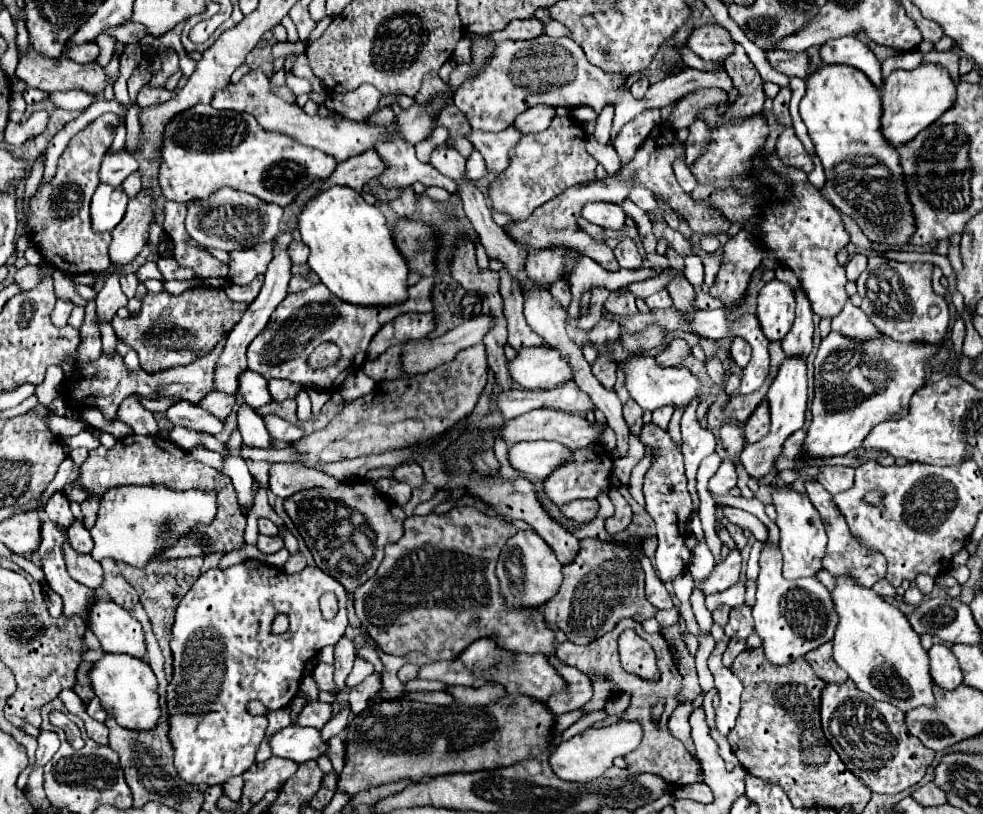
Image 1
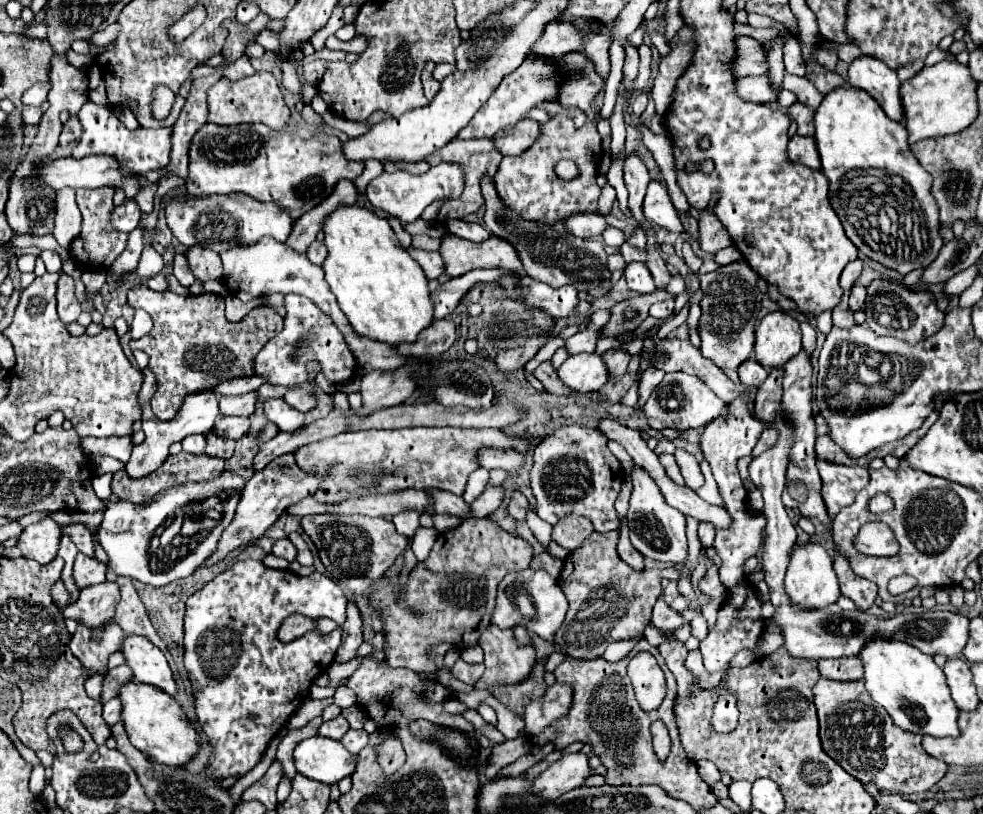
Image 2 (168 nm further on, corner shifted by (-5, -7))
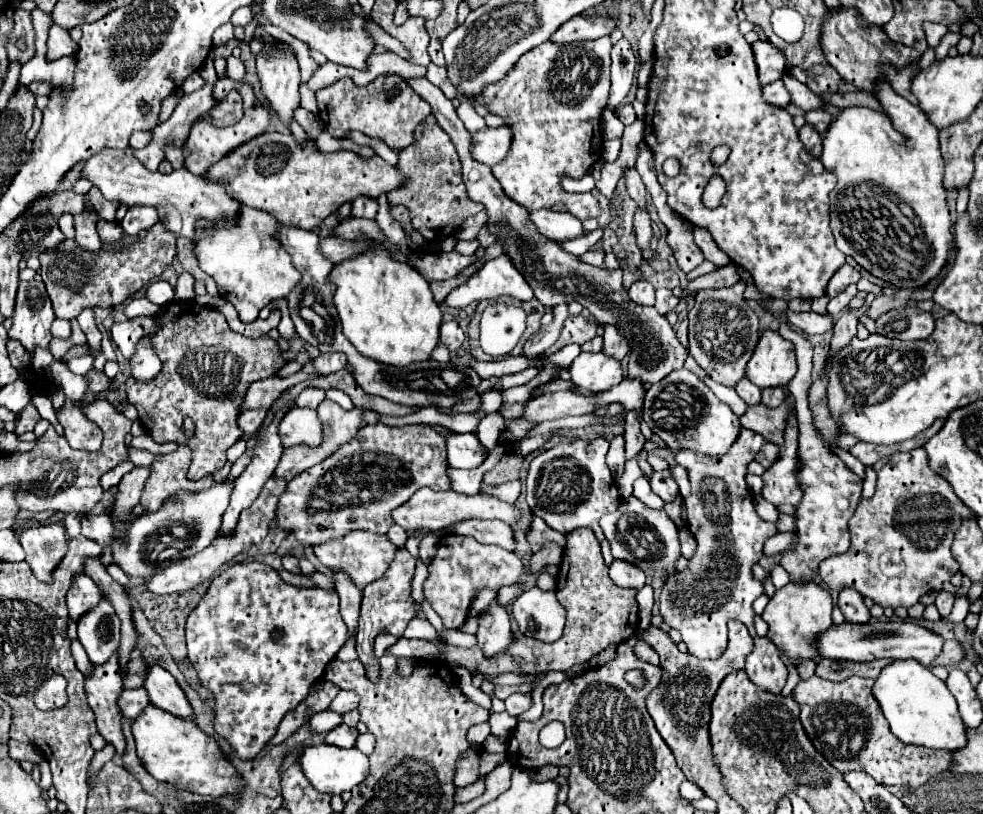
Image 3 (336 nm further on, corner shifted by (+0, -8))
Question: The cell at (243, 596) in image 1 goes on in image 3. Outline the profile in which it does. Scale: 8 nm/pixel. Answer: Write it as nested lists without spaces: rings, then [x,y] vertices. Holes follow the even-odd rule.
[[[257,561],[237,563],[237,565],[229,567],[229,569],[225,569],[219,577],[215,577],[213,583],[209,585],[207,593],[205,593],[203,599],[199,601],[199,605],[191,611],[185,629],[187,629],[189,661],[193,663],[195,671],[199,673],[199,679],[201,679],[203,687],[207,687],[209,691],[213,691],[215,701],[217,701],[215,717],[213,717],[215,729],[217,729],[217,733],[221,733],[221,735],[231,743],[233,751],[235,751],[241,759],[253,759],[253,757],[275,737],[277,727],[279,727],[279,723],[283,721],[283,717],[285,717],[289,711],[293,711],[293,709],[309,695],[311,687],[323,677],[325,667],[329,665],[331,659],[335,659],[337,651],[345,645],[345,641],[347,641],[347,637],[349,637],[349,635],[347,635],[347,625],[343,623],[341,613],[339,613],[339,597],[337,597],[335,591],[333,591],[333,593],[327,593],[327,591],[323,591],[323,589],[319,589],[319,587],[317,587],[317,589],[297,589],[297,587],[291,587],[291,585],[287,585],[287,583],[279,577],[279,573],[277,573],[273,567],[263,565],[263,563],[257,563]],[[273,631],[279,631],[279,633],[283,633],[283,635],[281,635],[279,639],[275,639],[275,637],[271,635]]]

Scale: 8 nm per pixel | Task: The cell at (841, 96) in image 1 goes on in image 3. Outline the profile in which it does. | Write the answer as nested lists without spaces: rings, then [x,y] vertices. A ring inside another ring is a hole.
[[[881,81],[879,85],[881,87],[877,87],[875,97],[889,117],[873,109],[851,107],[837,115],[823,137],[821,163],[839,179],[837,187],[829,195],[831,231],[837,241],[837,249],[853,257],[877,279],[891,283],[895,289],[919,289],[941,275],[941,271],[949,265],[949,257],[953,251],[953,221],[947,207],[947,193],[943,189],[943,159],[937,139],[939,131],[935,131],[935,127],[929,123],[927,115],[919,107],[897,95],[889,83]]]

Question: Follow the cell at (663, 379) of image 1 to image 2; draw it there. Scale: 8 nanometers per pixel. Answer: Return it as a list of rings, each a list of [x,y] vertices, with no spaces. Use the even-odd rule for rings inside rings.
[[[678,372],[678,374],[666,374],[664,382],[650,394],[642,410],[648,420],[648,426],[654,430],[664,430],[664,428],[690,430],[722,416],[726,412],[726,404],[704,382],[700,382],[700,378]]]

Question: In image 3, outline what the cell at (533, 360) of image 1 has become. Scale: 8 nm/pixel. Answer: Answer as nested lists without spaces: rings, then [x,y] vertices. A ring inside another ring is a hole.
[[[603,351],[581,353],[569,367],[573,383],[583,391],[607,391],[623,381],[625,371],[621,363]]]

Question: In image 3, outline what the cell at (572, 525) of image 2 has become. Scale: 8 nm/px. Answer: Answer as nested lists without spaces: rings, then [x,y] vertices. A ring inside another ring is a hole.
[[[547,543],[539,553],[535,553],[529,561],[529,573],[541,573],[543,565],[559,563],[563,557],[563,549],[557,547],[555,543]]]

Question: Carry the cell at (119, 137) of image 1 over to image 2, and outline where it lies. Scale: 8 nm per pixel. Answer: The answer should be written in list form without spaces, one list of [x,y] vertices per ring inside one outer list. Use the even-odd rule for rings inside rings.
[[[126,198],[120,206],[114,206],[114,210],[110,212],[110,224],[118,232],[134,230],[138,226],[138,220],[140,220],[140,208],[130,198]]]

